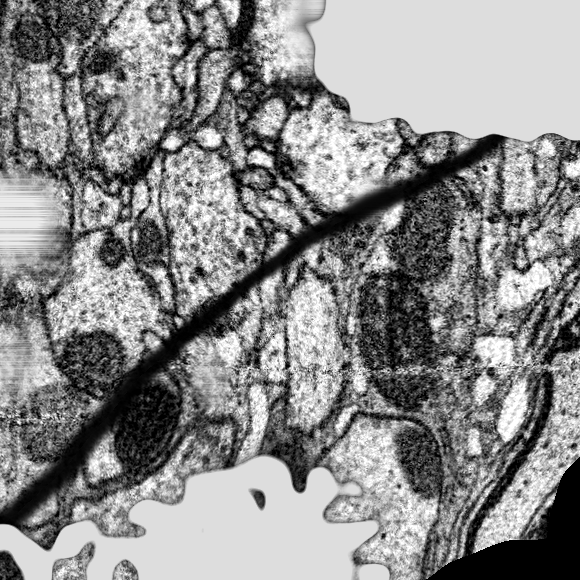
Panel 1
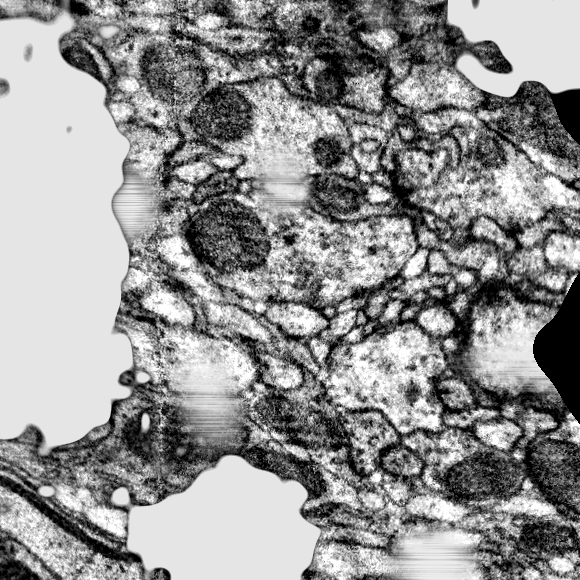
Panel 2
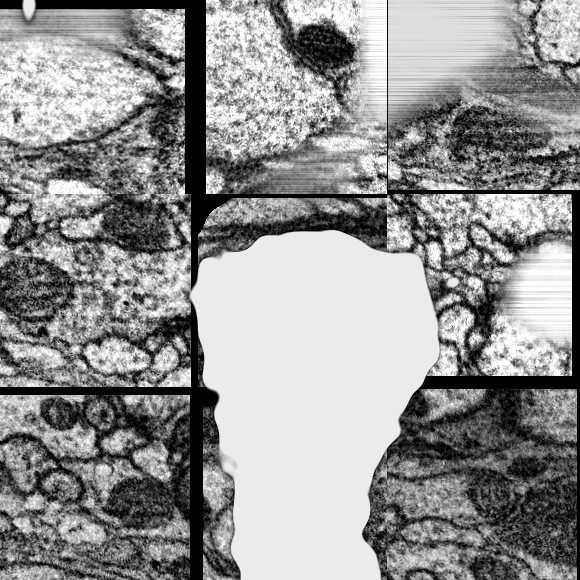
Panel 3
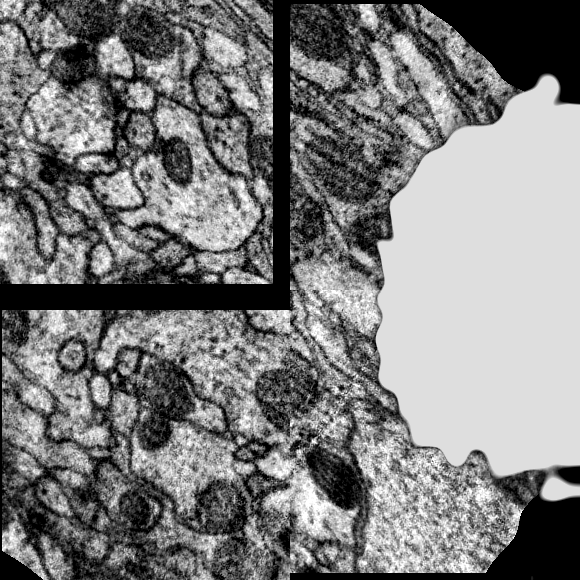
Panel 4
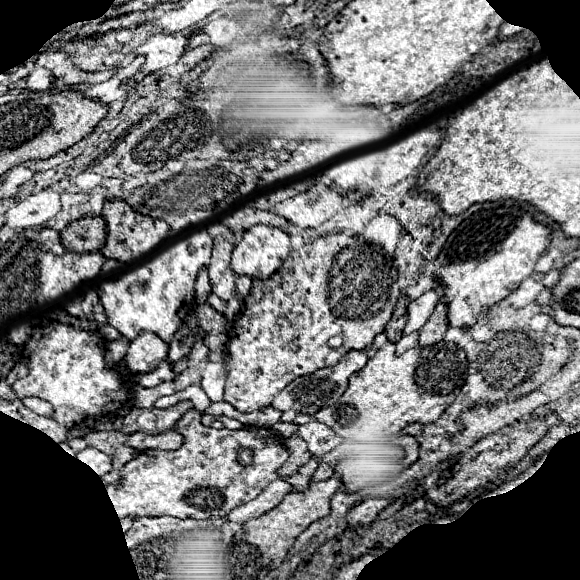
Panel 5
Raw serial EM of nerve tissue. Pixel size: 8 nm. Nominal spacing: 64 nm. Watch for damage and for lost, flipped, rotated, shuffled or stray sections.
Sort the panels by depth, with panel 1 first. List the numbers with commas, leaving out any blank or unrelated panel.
1, 2, 5, 3, 4

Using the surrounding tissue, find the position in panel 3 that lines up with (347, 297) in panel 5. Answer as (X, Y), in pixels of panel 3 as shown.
(49, 284)

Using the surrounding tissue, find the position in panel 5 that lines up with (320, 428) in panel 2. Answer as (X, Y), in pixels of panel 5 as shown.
(177, 202)

